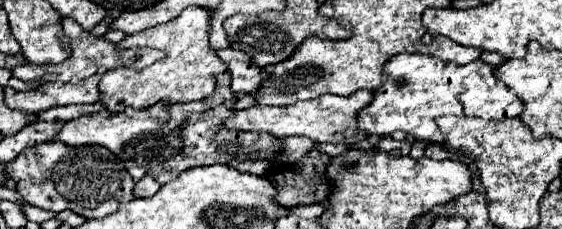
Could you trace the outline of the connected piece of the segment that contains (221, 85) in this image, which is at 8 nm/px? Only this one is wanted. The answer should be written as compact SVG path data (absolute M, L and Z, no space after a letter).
M223 72L223 74L217 76L215 92L207 100L203 100L203 106L205 108L213 108L217 104L225 104L227 108L235 108L235 102L237 102L237 96L231 90L231 74Z

